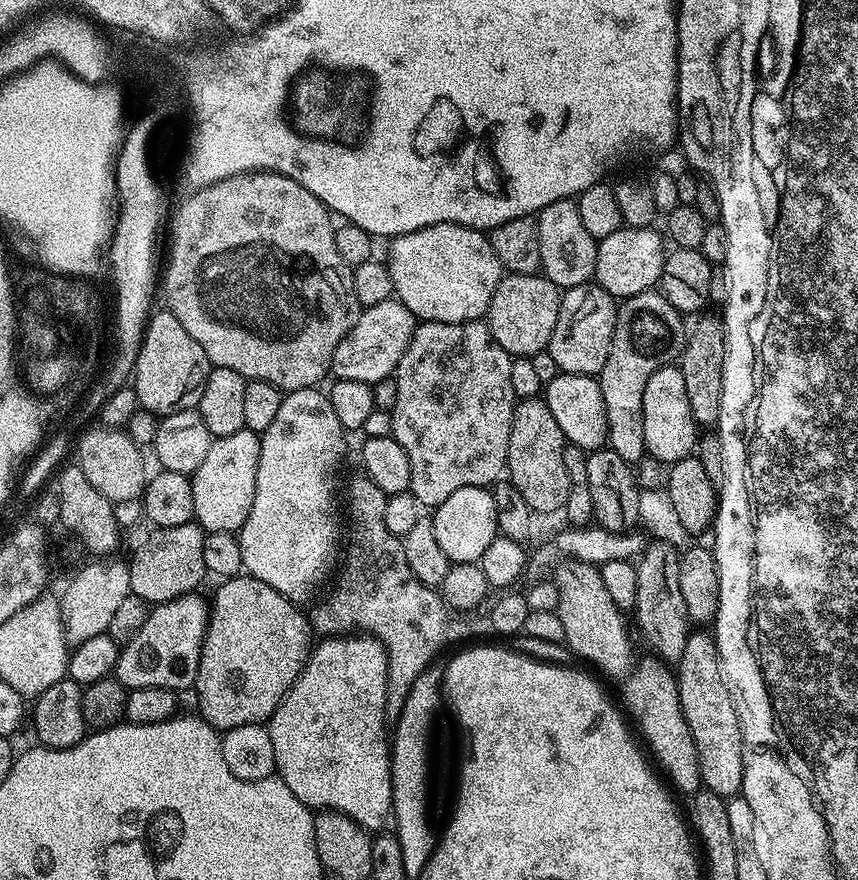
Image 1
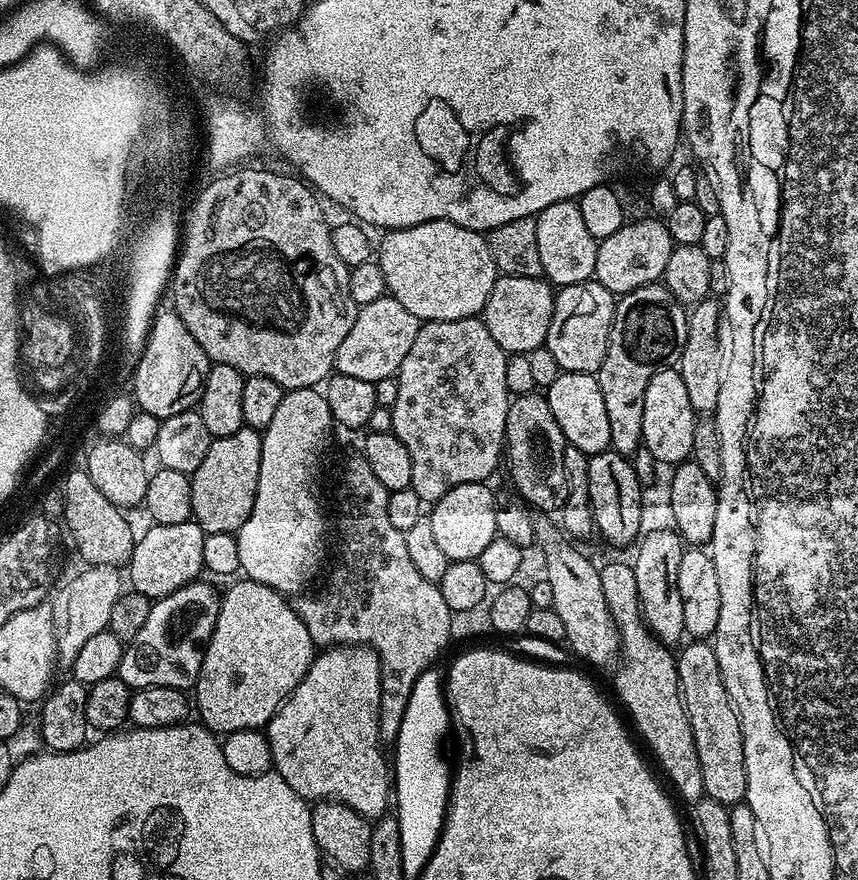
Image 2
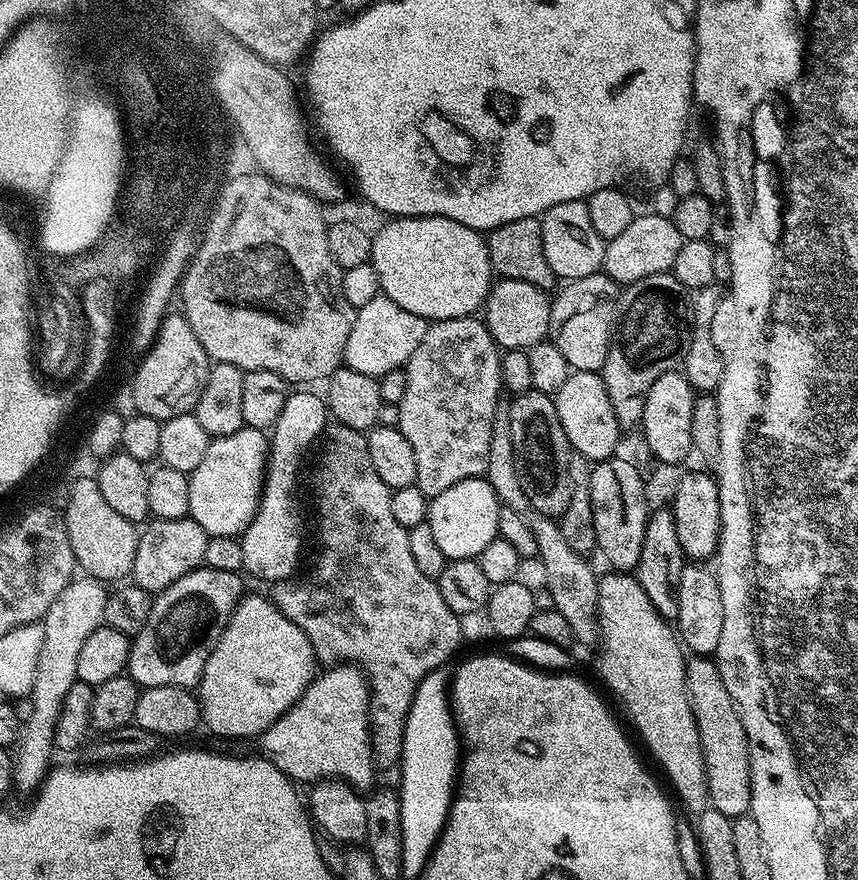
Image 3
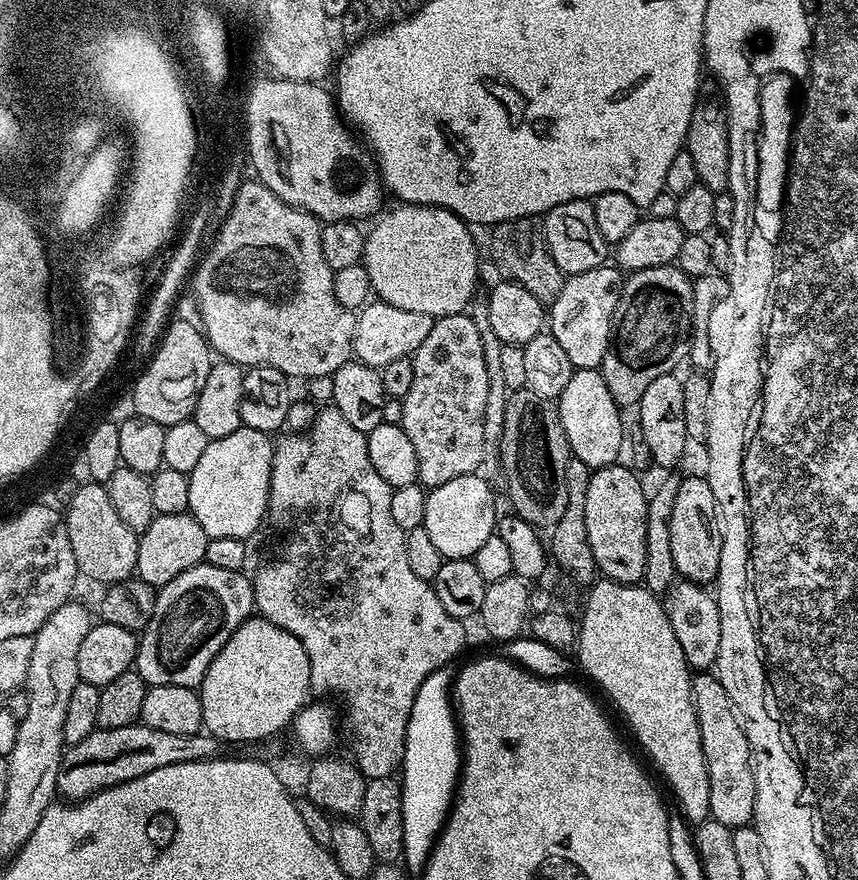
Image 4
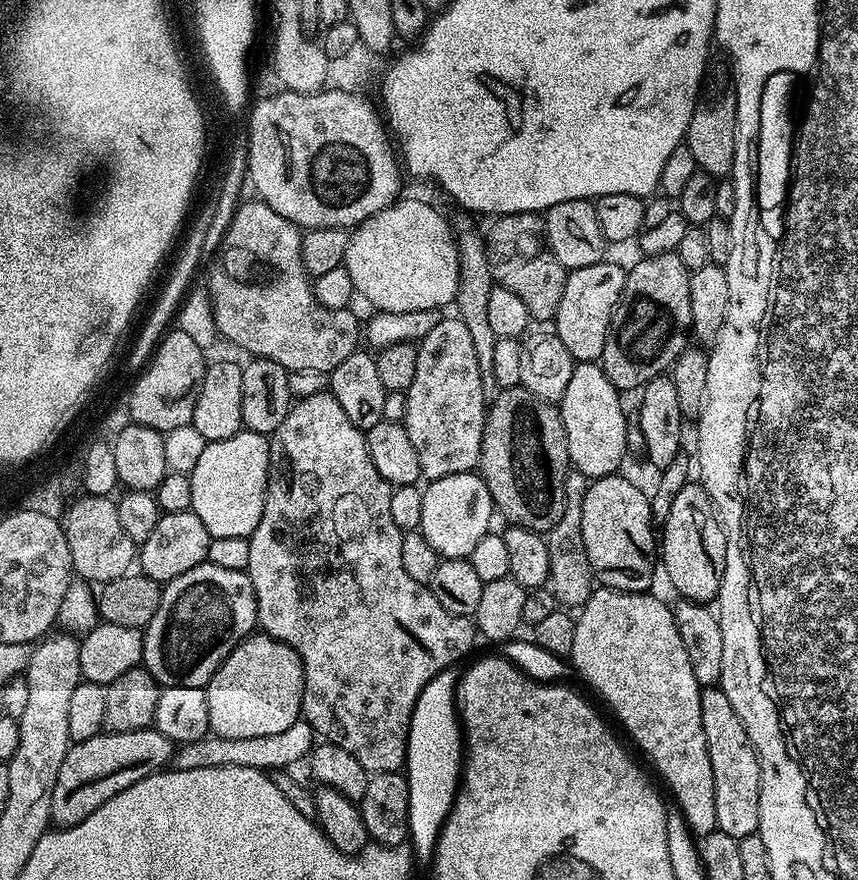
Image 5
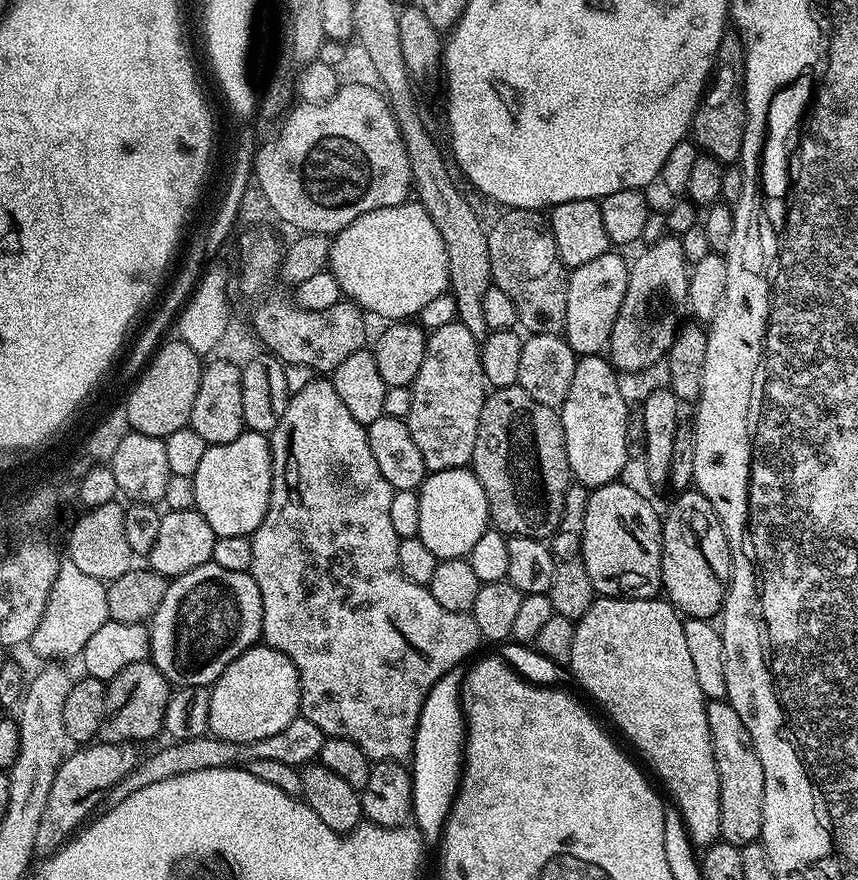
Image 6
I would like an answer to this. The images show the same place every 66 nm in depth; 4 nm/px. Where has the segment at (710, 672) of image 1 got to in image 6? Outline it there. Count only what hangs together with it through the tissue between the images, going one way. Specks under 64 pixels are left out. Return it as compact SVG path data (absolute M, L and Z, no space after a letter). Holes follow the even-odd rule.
M709 699L707 706L706 722L710 726L720 783L720 840L735 848L745 848L748 844L757 843L762 834L762 806L766 794L762 758L758 758L750 730L746 730L746 722L742 722L738 710L734 710L727 699Z

